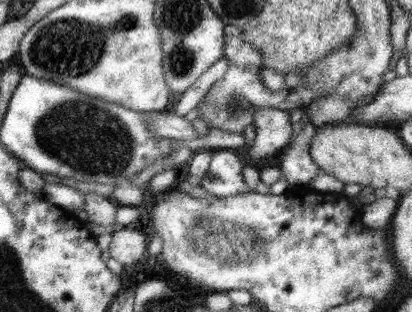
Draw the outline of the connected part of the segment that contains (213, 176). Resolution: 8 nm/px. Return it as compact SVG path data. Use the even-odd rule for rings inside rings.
M216 149L198 184L204 191L225 198L248 193L245 178L242 161L234 149Z

